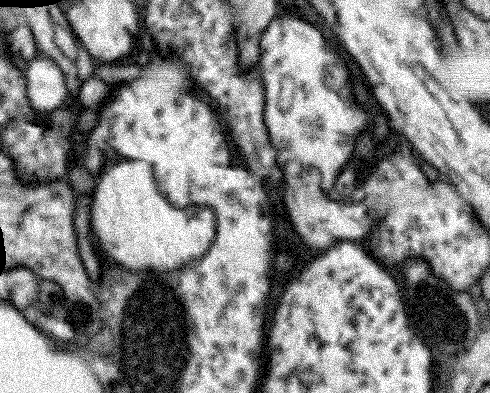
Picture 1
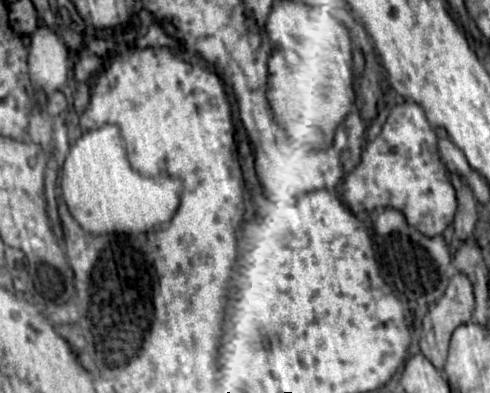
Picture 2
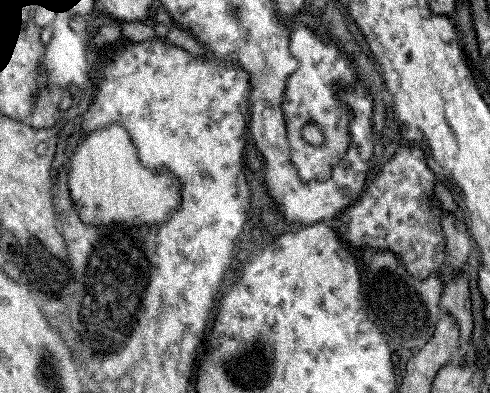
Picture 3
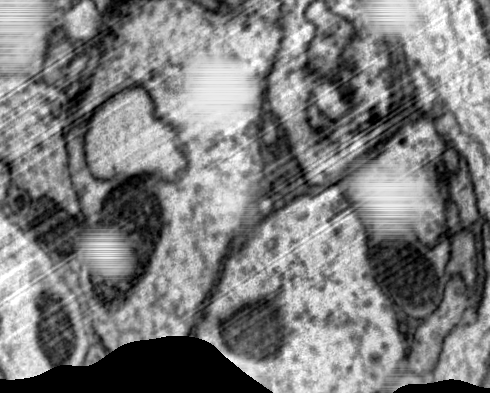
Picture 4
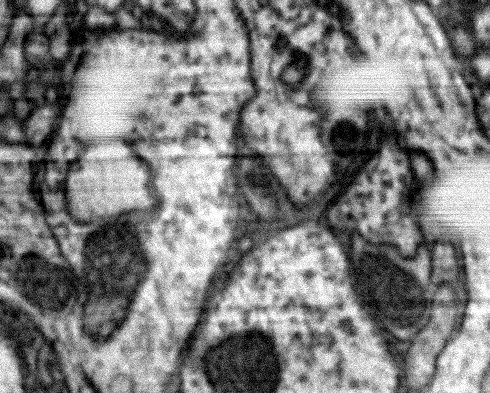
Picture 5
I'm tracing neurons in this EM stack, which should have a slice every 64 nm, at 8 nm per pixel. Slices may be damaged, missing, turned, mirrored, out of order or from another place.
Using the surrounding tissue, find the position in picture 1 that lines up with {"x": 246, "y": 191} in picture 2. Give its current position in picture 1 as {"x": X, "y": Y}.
{"x": 278, "y": 223}

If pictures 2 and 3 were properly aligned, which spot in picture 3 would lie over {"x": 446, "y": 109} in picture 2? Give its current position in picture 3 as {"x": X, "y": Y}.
{"x": 450, "y": 159}

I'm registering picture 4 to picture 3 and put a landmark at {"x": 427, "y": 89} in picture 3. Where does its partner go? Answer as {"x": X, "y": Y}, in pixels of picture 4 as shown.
{"x": 443, "y": 60}

